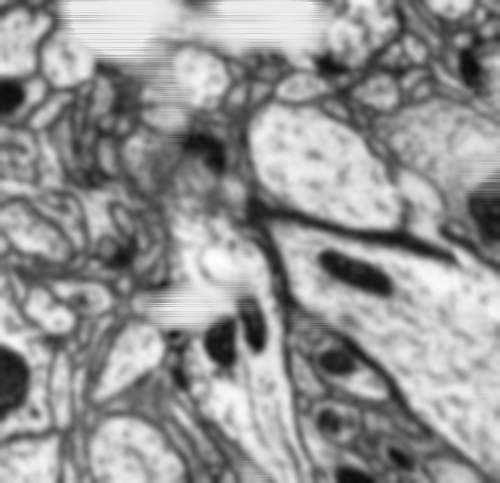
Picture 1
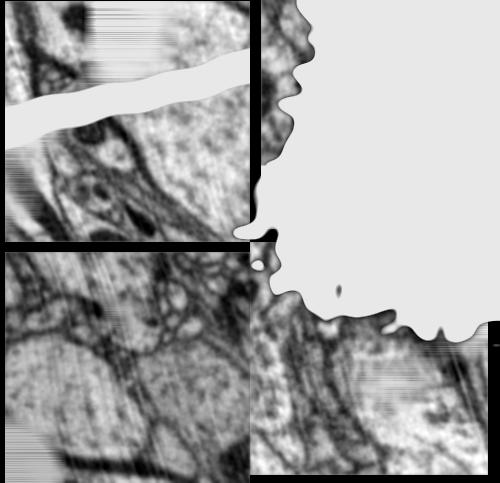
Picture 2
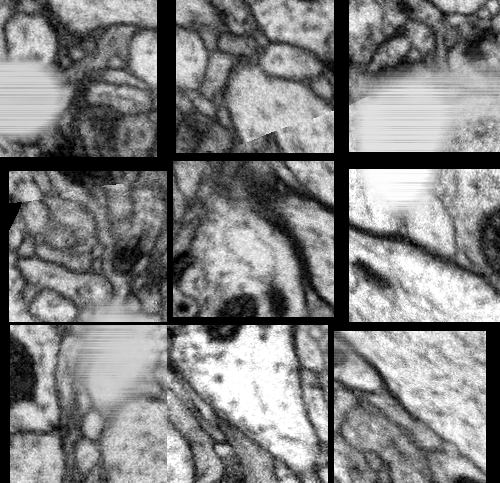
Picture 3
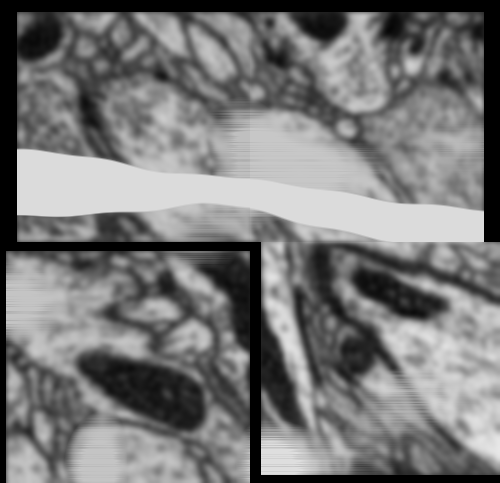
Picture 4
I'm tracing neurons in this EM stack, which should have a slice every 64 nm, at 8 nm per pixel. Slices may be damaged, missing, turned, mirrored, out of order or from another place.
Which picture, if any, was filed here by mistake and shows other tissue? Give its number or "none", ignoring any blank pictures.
none

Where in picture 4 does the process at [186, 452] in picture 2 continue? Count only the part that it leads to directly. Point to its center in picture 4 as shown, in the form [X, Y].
[442, 260]

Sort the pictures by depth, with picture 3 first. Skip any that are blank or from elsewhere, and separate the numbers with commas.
3, 1, 2, 4

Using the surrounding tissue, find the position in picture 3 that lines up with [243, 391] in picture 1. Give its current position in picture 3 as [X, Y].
[249, 371]

